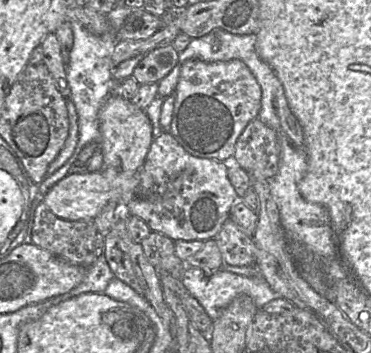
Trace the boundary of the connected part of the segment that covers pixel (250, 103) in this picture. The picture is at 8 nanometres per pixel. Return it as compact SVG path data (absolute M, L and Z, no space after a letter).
M199 59L185 61L180 69L175 101L168 132L189 154L224 161L232 157L235 144L250 121L257 118L261 107L261 88L244 62L238 59L213 63Z

